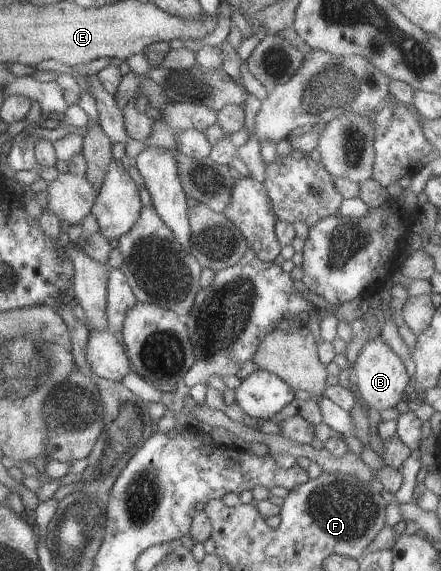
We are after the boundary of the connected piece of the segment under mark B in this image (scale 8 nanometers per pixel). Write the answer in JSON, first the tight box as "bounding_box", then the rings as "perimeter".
{"bounding_box":[351,336,410,412],"perimeter":[[[380,336],[370,340],[365,339],[365,343],[353,362],[351,376],[357,386],[358,394],[363,398],[368,408],[374,408],[378,412],[395,406],[400,400],[404,387],[410,382],[402,360],[380,339]]]}

